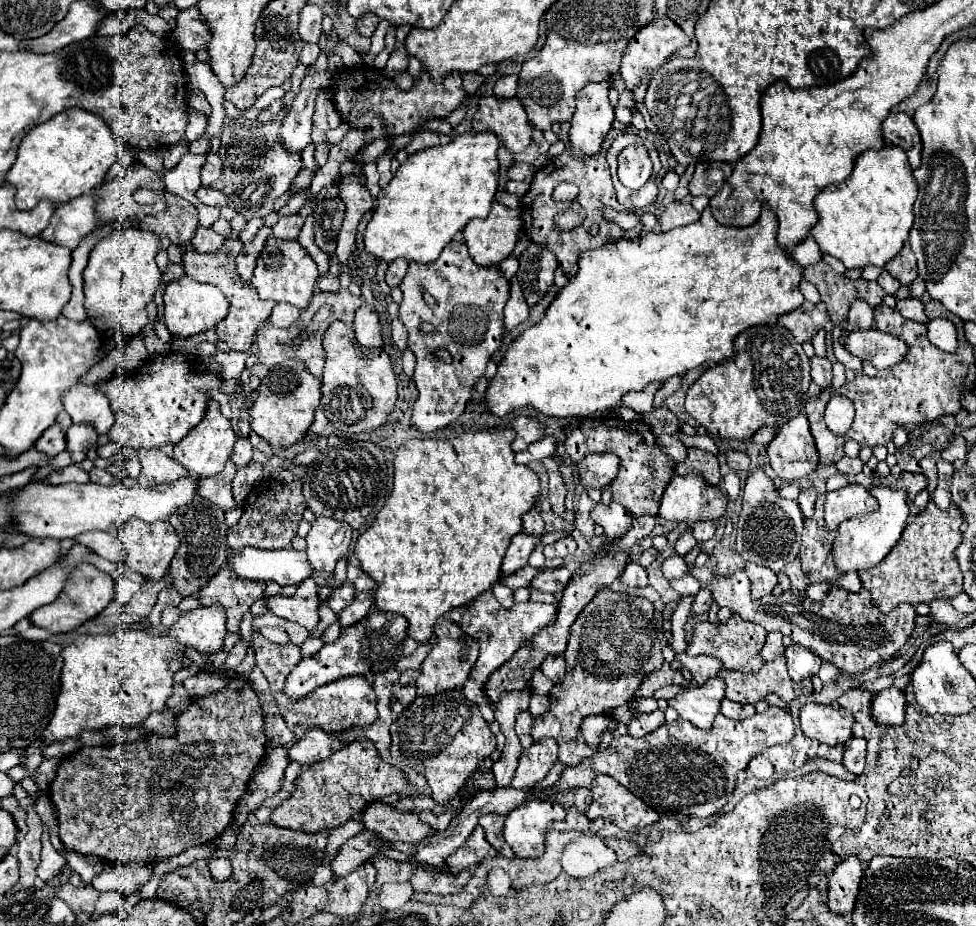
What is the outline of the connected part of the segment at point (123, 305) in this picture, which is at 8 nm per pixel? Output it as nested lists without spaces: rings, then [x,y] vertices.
[[[121,229],[111,233],[109,237],[101,239],[95,249],[89,255],[89,263],[83,271],[83,293],[85,293],[85,311],[89,323],[97,327],[101,336],[109,337],[109,333],[125,333],[125,335],[137,335],[147,323],[147,303],[153,299],[157,293],[159,281],[161,281],[161,271],[155,263],[155,255],[159,253],[159,237],[151,231],[139,231],[139,229]]]

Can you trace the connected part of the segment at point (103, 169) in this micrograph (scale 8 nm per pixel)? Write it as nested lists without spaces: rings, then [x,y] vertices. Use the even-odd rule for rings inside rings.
[[[77,107],[67,109],[29,131],[19,145],[17,159],[7,171],[5,181],[17,189],[15,203],[19,209],[29,211],[43,199],[61,205],[101,185],[119,151],[121,147],[117,147],[113,131],[101,117]]]

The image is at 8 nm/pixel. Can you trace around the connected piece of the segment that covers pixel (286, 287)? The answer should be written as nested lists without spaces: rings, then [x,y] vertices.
[[[269,237],[265,249],[261,251],[255,267],[253,279],[261,279],[261,299],[273,299],[277,303],[291,303],[297,309],[305,309],[313,297],[313,287],[319,277],[317,265],[299,245],[299,241],[281,241]]]

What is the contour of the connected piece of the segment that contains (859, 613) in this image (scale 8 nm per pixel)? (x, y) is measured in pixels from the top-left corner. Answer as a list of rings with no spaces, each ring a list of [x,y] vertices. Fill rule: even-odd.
[[[709,559],[703,567],[695,563],[687,563],[689,575],[693,575],[701,587],[709,587],[713,591],[713,599],[721,607],[731,607],[745,621],[759,623],[767,631],[779,631],[781,635],[791,637],[793,643],[803,645],[817,653],[823,661],[829,661],[839,667],[845,675],[855,675],[867,671],[871,665],[891,659],[909,639],[911,629],[915,627],[915,609],[911,605],[901,605],[891,613],[881,613],[871,605],[871,595],[867,589],[857,593],[849,593],[845,589],[833,587],[831,593],[823,601],[799,601],[795,593],[785,591],[783,595],[757,599],[753,601],[749,595],[749,579],[745,573],[735,573],[729,577],[721,577],[715,571],[715,561]]]

